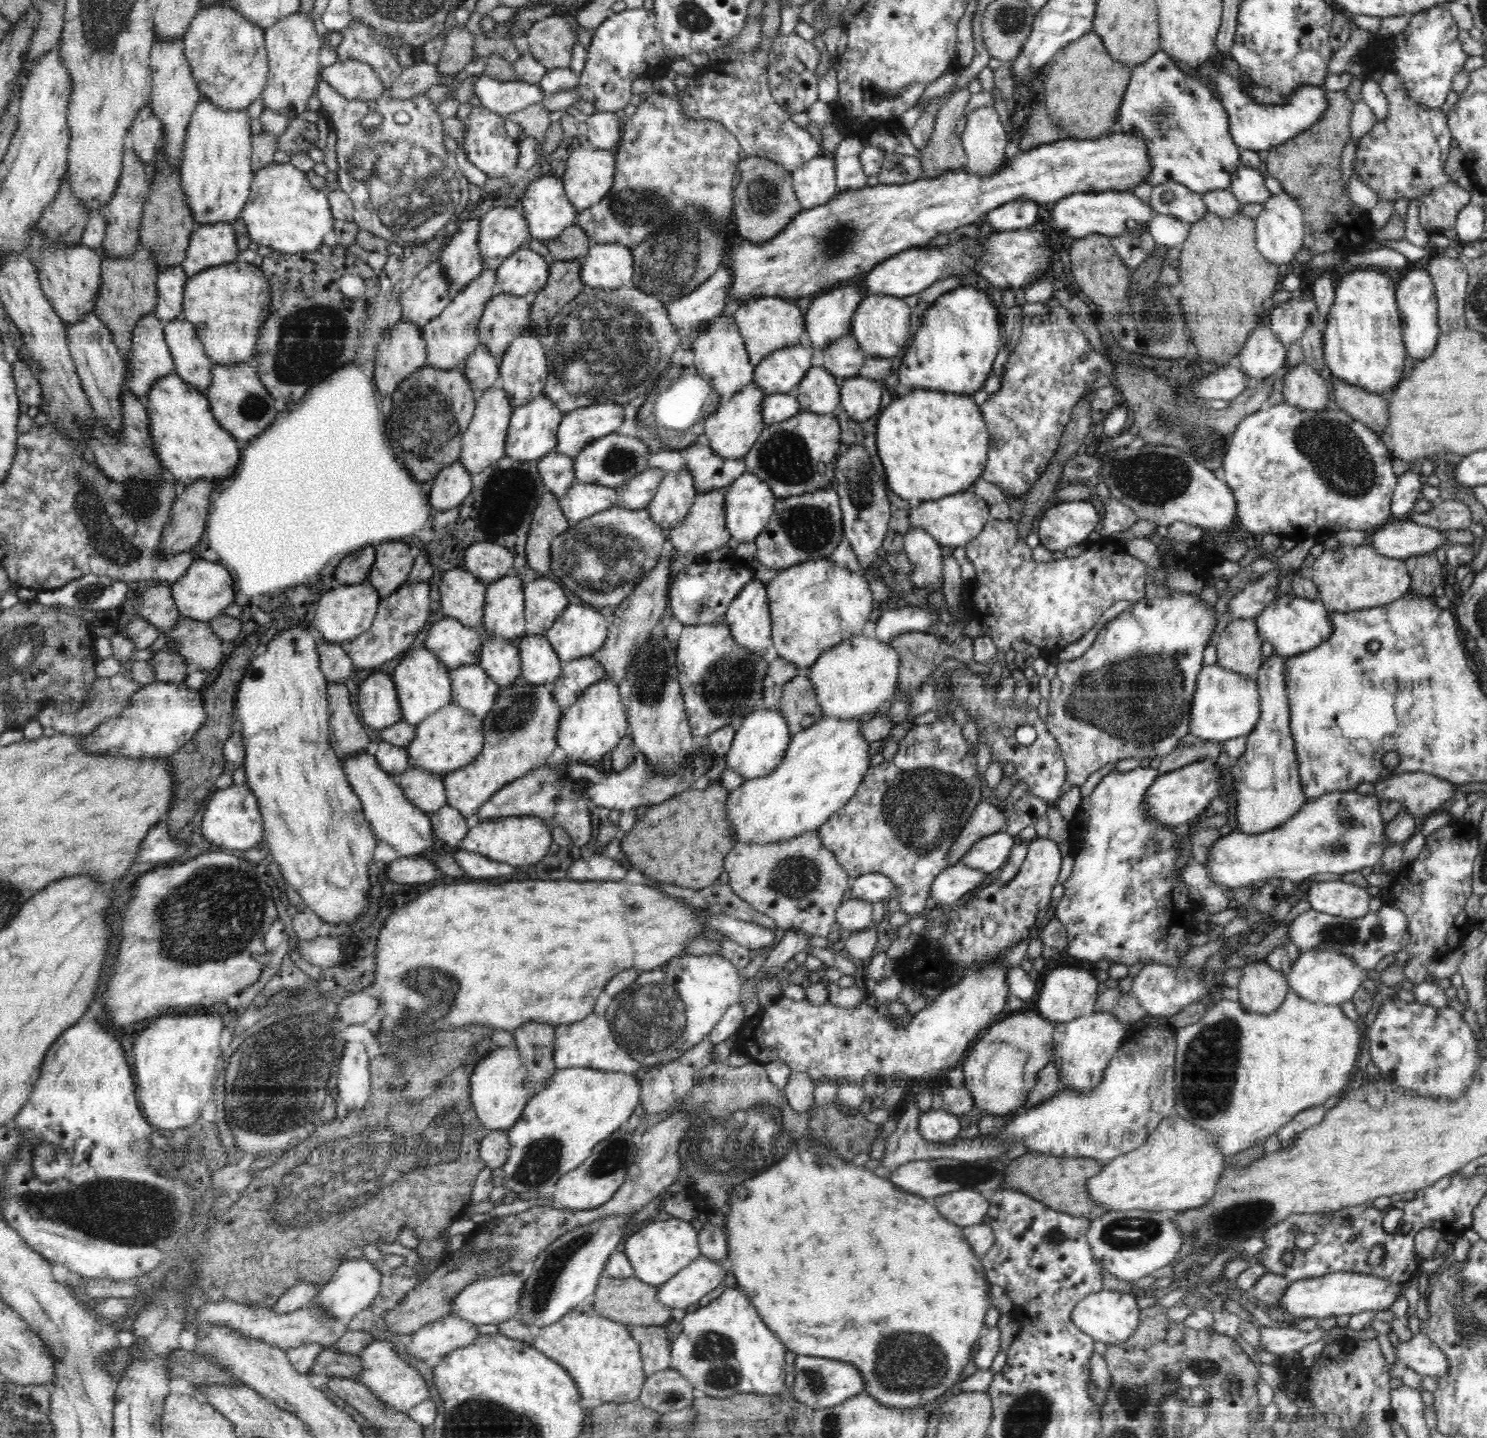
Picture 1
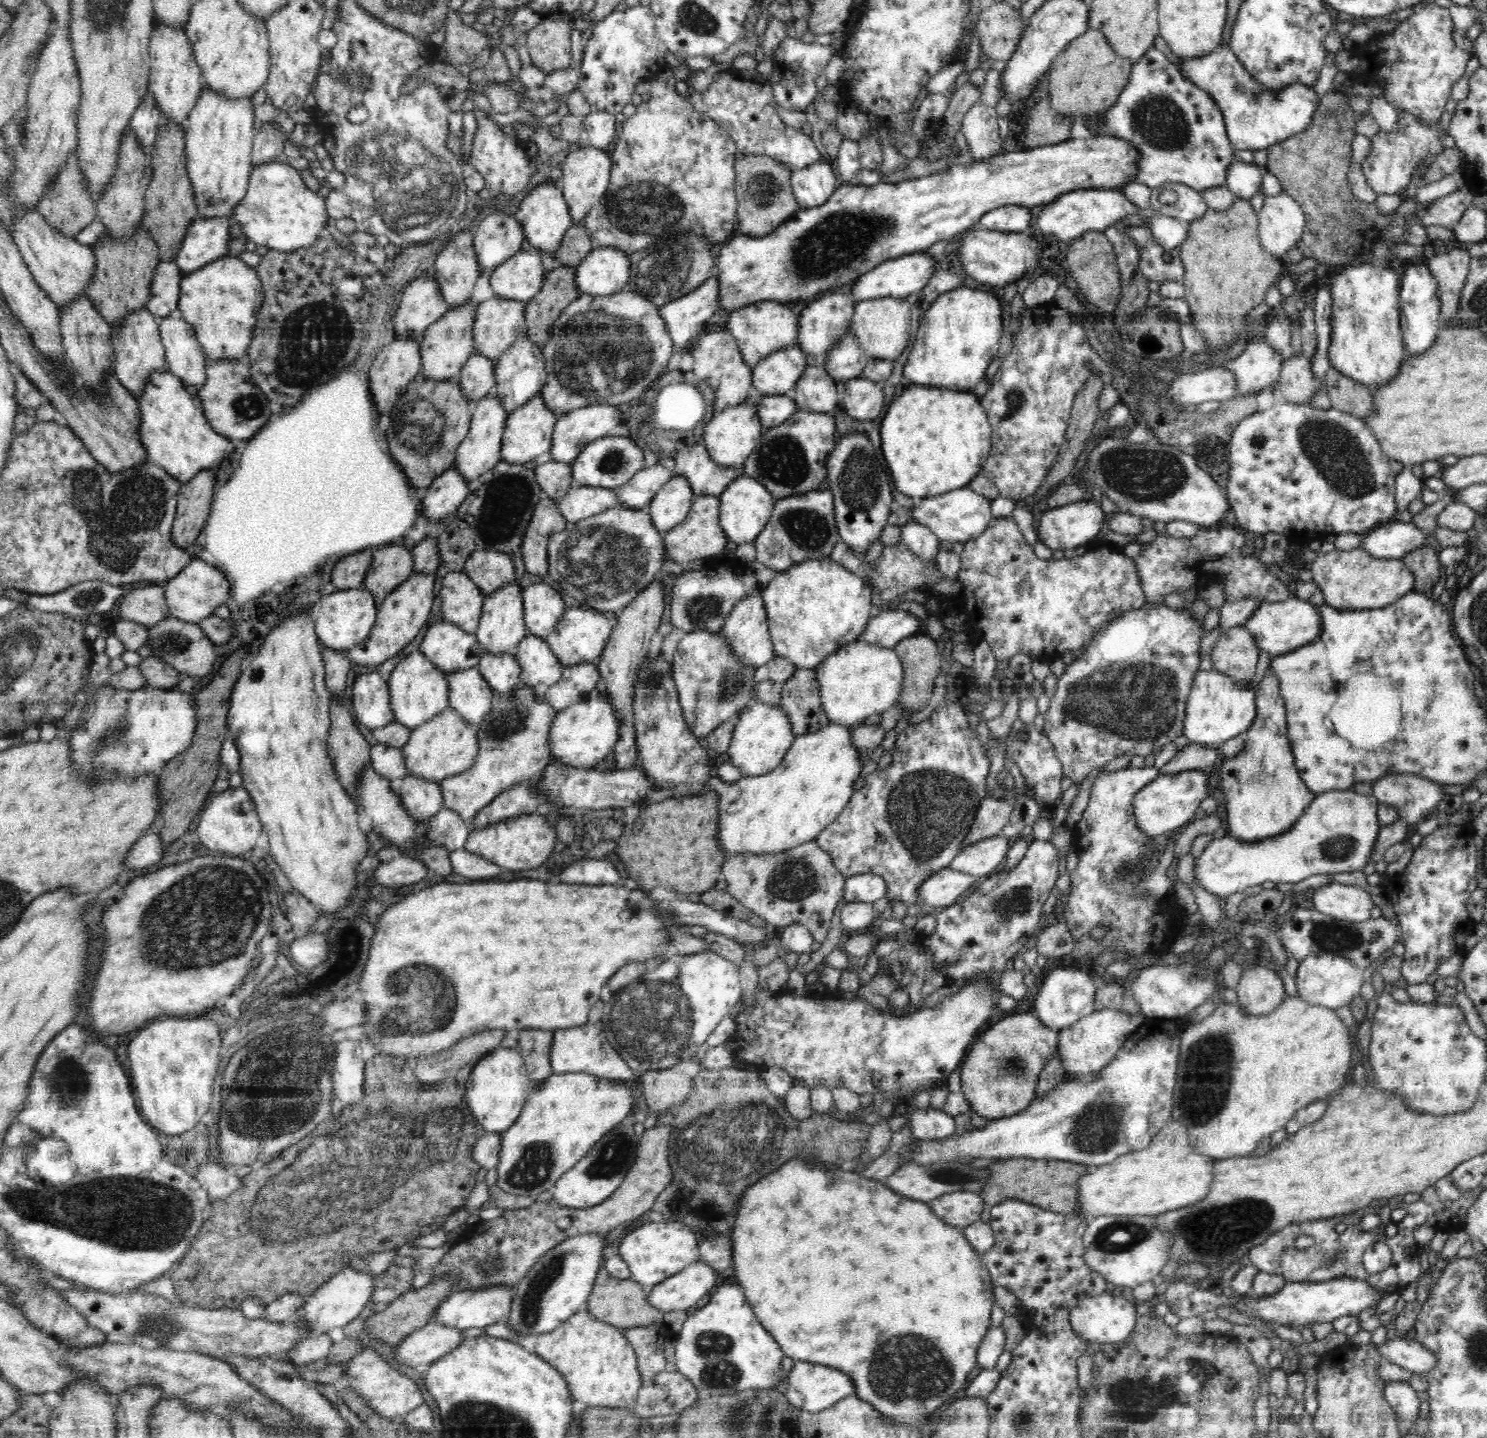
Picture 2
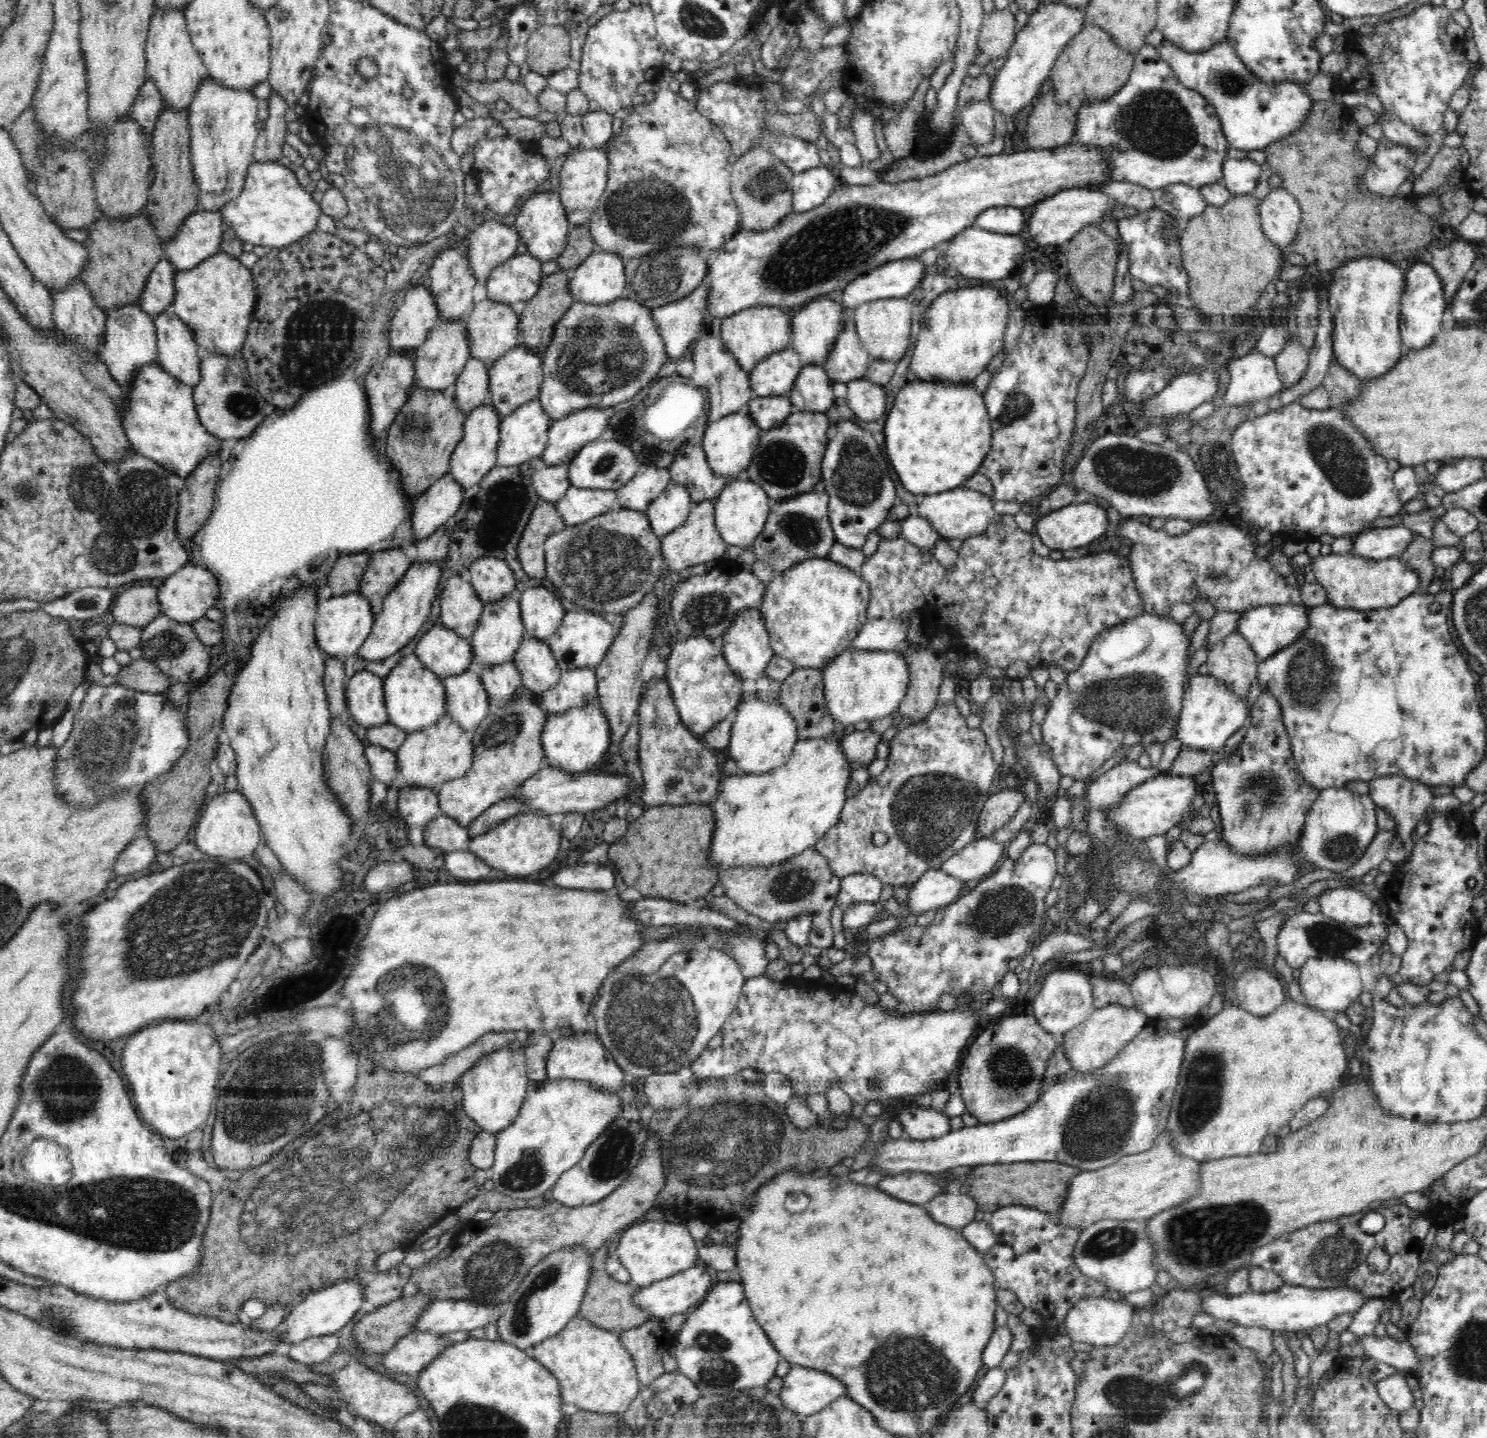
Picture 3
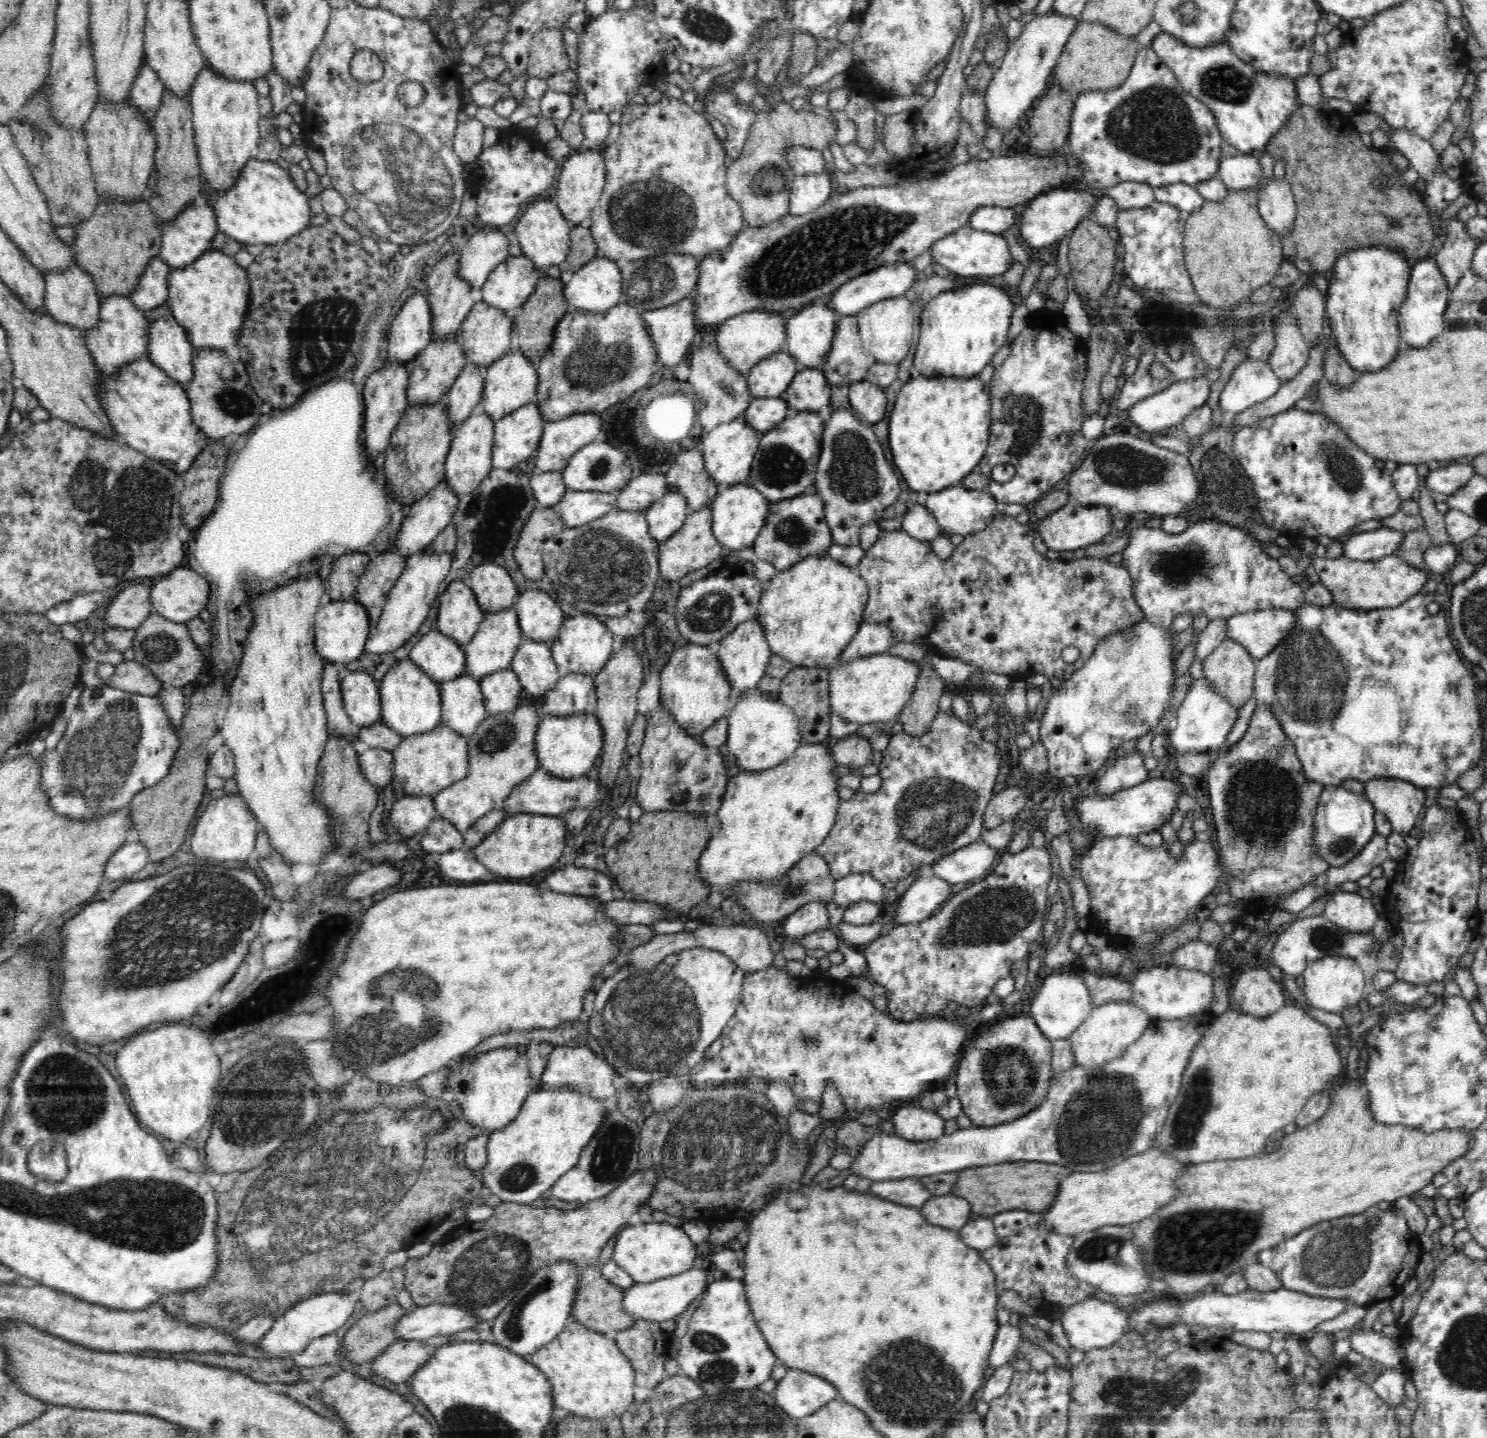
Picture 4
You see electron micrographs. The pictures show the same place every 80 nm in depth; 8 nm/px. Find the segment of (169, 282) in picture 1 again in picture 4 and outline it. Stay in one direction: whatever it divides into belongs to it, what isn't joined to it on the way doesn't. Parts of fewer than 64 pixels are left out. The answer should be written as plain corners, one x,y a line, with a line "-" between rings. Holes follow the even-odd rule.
159,256
146,265
137,287
128,296
138,310
151,311
166,302
169,295
167,276
170,271
171,266

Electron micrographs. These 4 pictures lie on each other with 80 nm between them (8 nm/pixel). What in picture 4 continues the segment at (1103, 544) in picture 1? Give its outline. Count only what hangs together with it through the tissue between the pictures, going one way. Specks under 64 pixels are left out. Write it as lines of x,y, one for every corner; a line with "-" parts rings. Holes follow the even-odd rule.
999,514
992,523
984,530
969,535
964,535
964,540
955,546
951,557
942,559
936,555
932,549
931,543
914,539
906,531
886,531
881,529
879,536
874,544
865,550
864,558
858,563
861,577
867,582
869,588
869,599
867,608
864,612
864,623
885,624
893,634
896,642
912,642
922,644
930,649
929,652
940,654
946,658
955,658
964,660
966,664
973,664
983,672
1013,676
1022,676
1024,679
1034,674
1045,674
1048,677
1066,680
1072,676
1082,665
1093,655
1094,650
1102,640
1108,638
1111,633
1122,632
1126,628
1132,628
1145,620
1142,615
1142,609
1138,607
1138,602
1134,600
1132,592
1133,580
1128,570
1123,565
1123,561
1114,565
1107,561
1107,558
1087,558
1082,557
1076,560
1048,559
1045,555
1039,553
1032,545
1035,526
1030,524
1021,524
1016,521
1015,516
-
1074,646
1080,650
1080,655
1073,663
1066,663
1062,659
1062,650

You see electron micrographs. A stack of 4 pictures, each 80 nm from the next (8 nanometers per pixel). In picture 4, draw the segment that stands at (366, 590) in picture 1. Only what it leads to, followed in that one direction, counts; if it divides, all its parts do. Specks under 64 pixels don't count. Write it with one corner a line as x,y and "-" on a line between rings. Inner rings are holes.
355,599
323,602
315,618
315,649
326,662
343,665
356,660
365,648
371,630
368,612

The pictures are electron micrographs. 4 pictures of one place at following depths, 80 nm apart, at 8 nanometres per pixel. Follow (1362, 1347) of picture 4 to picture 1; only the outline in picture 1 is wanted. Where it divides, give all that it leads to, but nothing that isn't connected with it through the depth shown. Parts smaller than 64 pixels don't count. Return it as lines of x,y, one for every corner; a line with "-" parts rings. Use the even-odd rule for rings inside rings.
1421,1333
1416,1334
1407,1342
1399,1342
1394,1354
1396,1361
1403,1363
1405,1367
1422,1376
1428,1375
1436,1378
1446,1374
1450,1368
1446,1355

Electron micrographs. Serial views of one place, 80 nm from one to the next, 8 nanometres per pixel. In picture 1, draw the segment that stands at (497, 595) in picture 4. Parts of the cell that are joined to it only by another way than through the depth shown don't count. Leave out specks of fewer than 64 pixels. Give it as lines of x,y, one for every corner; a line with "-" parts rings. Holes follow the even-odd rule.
494,540
492,544
472,544
466,550
464,558
464,568
486,587
509,574
514,560
513,552
498,544
498,540

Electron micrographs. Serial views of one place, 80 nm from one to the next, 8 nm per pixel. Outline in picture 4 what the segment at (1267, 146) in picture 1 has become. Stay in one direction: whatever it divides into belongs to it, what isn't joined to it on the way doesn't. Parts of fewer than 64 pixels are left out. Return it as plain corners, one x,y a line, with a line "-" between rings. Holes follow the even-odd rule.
1162,31
1154,36
1151,48
1173,70
1182,88
1214,113
1224,142
1242,153
1264,150
1301,107
1294,79
1256,70
1246,64
1228,42
1192,47

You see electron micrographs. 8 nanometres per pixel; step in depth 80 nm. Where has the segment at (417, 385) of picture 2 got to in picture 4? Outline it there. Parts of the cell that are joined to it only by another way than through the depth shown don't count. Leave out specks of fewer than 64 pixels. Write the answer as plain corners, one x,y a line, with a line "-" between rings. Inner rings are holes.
443,401
434,407
415,405
408,407
394,428
387,446
384,464
385,483
396,502
409,507
445,481
446,455
450,450
456,424
450,422

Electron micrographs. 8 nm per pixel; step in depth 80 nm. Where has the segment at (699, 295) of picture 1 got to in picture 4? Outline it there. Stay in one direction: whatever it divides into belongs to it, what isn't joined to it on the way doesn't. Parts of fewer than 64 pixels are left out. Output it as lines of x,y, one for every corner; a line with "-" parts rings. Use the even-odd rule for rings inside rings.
691,292
685,299
664,308
641,313
644,325
654,341
658,362
666,367
676,367
686,359
699,328

